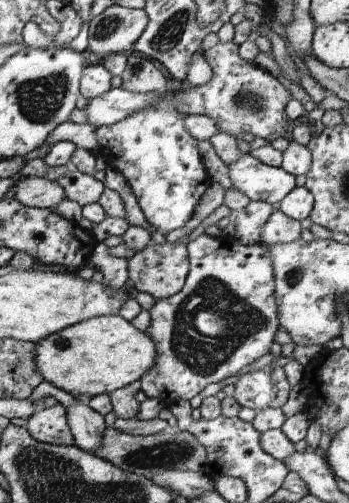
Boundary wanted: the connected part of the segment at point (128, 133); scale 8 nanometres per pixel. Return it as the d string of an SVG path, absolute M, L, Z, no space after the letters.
M169 94L168 96L163 96L156 101L156 104L152 106L147 106L145 109L136 111L135 113L129 114L127 117L120 119L117 123L101 126L96 128L96 138L99 145L98 154L102 155L107 165L109 165L114 170L120 171L125 179L126 183L131 187L132 193L137 199L137 203L143 211L145 219L155 227L155 229L162 234L169 233L173 229L179 229L179 227L184 227L186 223L191 219L191 216L195 213L196 207L200 202L201 196L207 191L207 188L212 184L210 180L211 177L208 171L203 165L203 160L201 160L201 155L199 154L199 140L196 137L190 135L186 130L186 115L182 114L179 110L176 110L176 103L174 102L174 97Z

